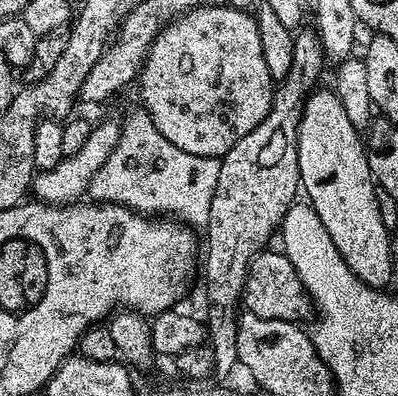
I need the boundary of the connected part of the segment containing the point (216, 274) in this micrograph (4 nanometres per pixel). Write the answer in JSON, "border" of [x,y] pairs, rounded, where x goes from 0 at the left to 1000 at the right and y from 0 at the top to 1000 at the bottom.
{"border":[[[756,76],[739,86],[734,172],[724,192],[696,210],[673,293],[663,293],[613,354],[593,354],[553,402],[543,495],[533,495],[523,566],[513,573],[513,591],[520,591],[518,611],[513,601],[518,732],[548,753],[548,775],[528,813],[523,803],[523,869],[538,884],[538,944],[558,960],[603,924],[593,889],[598,803],[585,773],[608,763],[628,659],[681,619],[678,598],[701,588],[714,545],[741,518],[746,500],[739,497],[754,490],[749,323],[759,270],[802,215],[809,164],[824,157],[796,76]]]}

